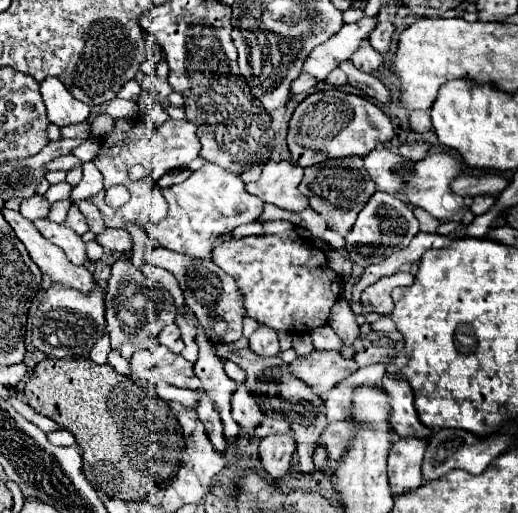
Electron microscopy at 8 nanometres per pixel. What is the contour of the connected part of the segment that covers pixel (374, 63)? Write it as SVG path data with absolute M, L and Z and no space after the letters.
M362 42L360 50L354 54L354 66L362 72L368 72L368 74L376 74L384 64L384 58L366 42Z

